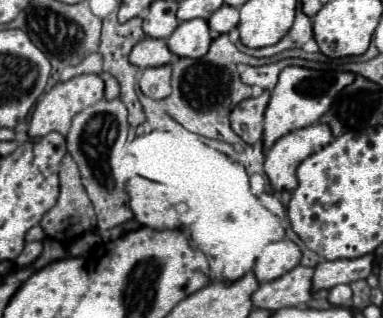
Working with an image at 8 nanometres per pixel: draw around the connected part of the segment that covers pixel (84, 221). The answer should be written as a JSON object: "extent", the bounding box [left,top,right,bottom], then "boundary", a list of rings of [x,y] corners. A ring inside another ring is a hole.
{"extent":[38,155,96,243],"boundary":[[[70,155],[64,157],[60,167],[60,197],[38,225],[48,237],[62,243],[68,243],[74,237],[92,231],[96,225],[96,217],[82,187],[78,167]]]}

